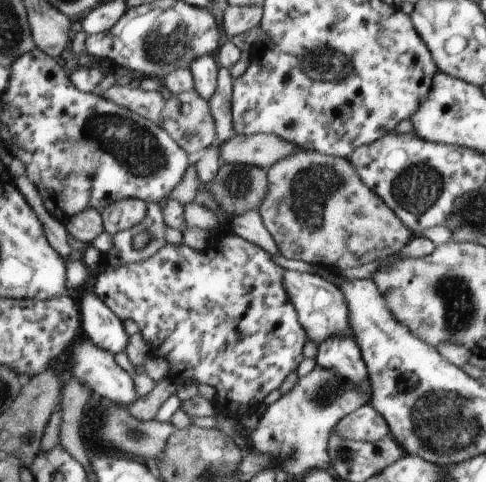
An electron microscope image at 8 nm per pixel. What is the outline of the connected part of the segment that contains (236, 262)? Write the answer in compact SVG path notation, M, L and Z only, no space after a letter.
M235 233L228 234L220 242L216 242L216 248L218 249L206 248L203 252L199 252L183 243L180 245L166 244L154 256L143 262L98 272L93 292L118 319L123 322L130 319L138 326L139 334L149 343L150 354L163 357L171 365L168 374L171 380L186 378L186 380L178 380L178 384L190 380L196 381L198 384L210 385L218 392L218 398L226 400L233 408L237 409L239 406L252 408L255 404L264 403L265 399L282 385L284 379L292 371L298 369L300 363L305 359L303 347L307 340L307 333L298 321L298 314L283 286L282 276L285 270L270 259L268 252Z

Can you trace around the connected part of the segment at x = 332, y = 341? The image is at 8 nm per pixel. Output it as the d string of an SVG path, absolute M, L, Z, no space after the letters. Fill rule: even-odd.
M334 335L317 348L317 365L345 377L360 389L374 392L361 349L352 335Z

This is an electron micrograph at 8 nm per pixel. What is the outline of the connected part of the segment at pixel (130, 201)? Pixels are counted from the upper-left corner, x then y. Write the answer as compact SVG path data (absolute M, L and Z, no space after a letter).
M133 197L110 204L101 211L104 231L113 236L141 224L146 217L147 206L145 201Z

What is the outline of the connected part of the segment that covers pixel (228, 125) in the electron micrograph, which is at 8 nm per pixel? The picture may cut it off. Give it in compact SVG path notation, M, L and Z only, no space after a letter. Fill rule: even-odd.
M223 67L217 74L217 90L208 105L216 126L216 140L222 144L234 136L232 131L231 99L233 80L228 69Z

